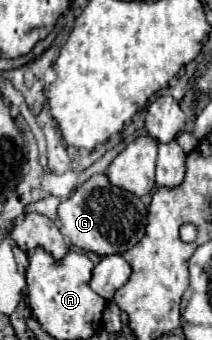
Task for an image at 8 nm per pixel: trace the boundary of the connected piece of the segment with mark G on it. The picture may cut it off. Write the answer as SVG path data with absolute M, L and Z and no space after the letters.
M93 175L89 181L79 185L71 197L59 205L59 221L63 237L85 251L93 251L101 257L119 253L137 245L145 235L147 227L147 209L139 197L133 193L111 185L107 175Z

